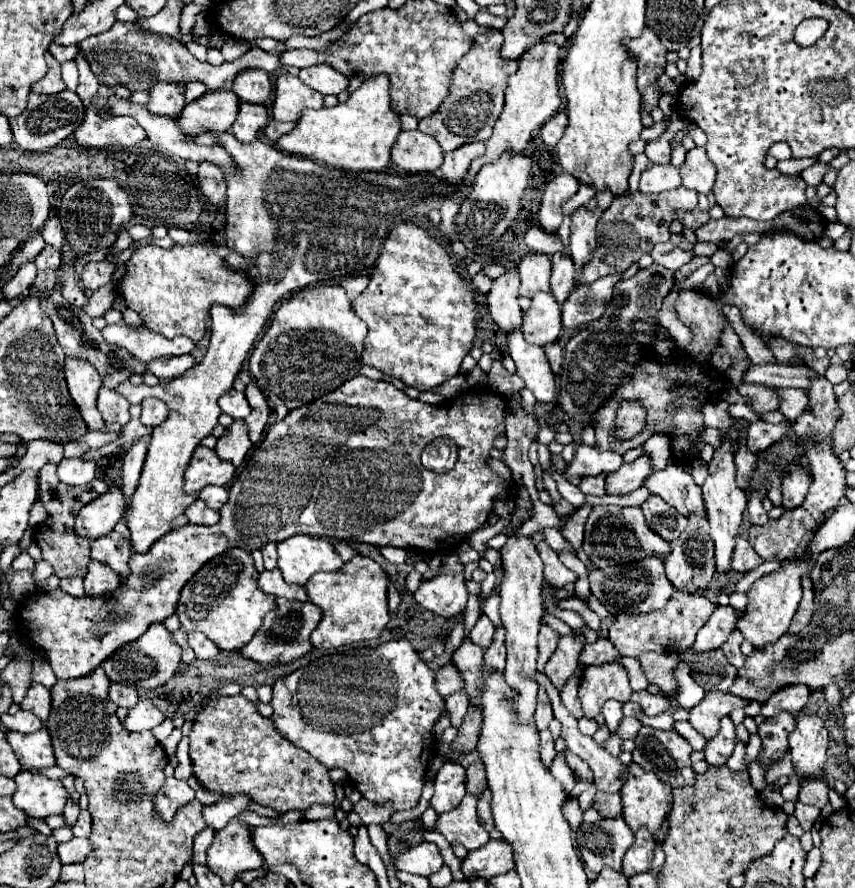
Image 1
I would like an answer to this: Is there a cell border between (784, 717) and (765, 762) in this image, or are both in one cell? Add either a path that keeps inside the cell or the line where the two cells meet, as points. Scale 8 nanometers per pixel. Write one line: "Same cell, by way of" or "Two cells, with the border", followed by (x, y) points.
Same cell, by way of (778, 730), (782, 741), (764, 758)

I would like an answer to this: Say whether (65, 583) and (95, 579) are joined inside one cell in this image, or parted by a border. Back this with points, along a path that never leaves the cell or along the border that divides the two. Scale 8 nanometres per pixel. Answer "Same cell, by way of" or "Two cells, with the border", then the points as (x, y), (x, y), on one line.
Two cells, with the border (83, 578), (85, 595)

